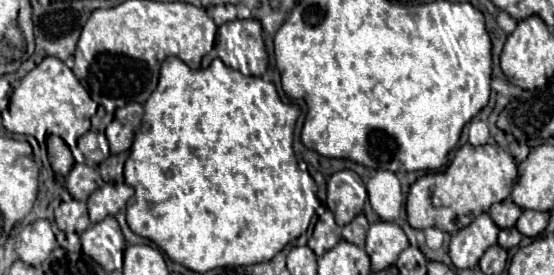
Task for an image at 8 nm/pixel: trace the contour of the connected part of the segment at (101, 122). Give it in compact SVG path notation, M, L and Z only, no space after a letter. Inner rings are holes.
M99 106L96 114L91 119L91 130L104 132L106 126L113 120L114 115L107 113L102 106Z

